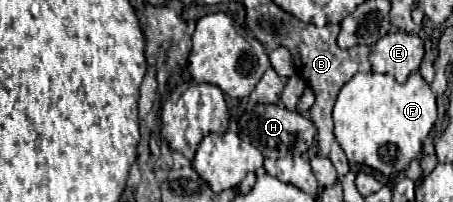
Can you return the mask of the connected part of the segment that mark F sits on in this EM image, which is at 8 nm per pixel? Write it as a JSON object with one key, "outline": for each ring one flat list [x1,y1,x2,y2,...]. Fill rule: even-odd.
{"outline":[[419,71,411,73,405,83,397,83,383,73,355,73,339,91,333,123,335,137,351,163,369,165,383,175,407,169,419,157,423,141,437,121,437,103,431,85]]}

